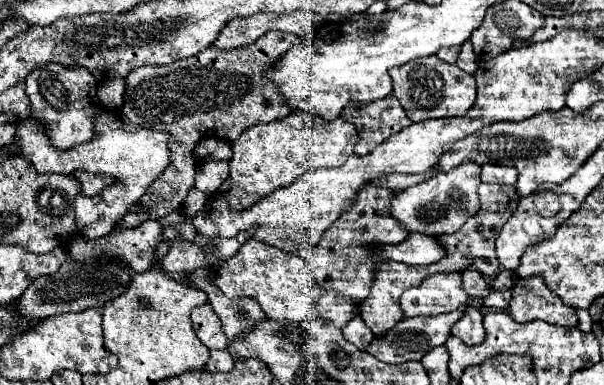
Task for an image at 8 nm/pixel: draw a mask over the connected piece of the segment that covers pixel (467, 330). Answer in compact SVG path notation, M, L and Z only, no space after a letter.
M466 307L464 317L452 327L452 335L458 335L464 343L482 343L486 331L482 327L482 313L476 307Z

